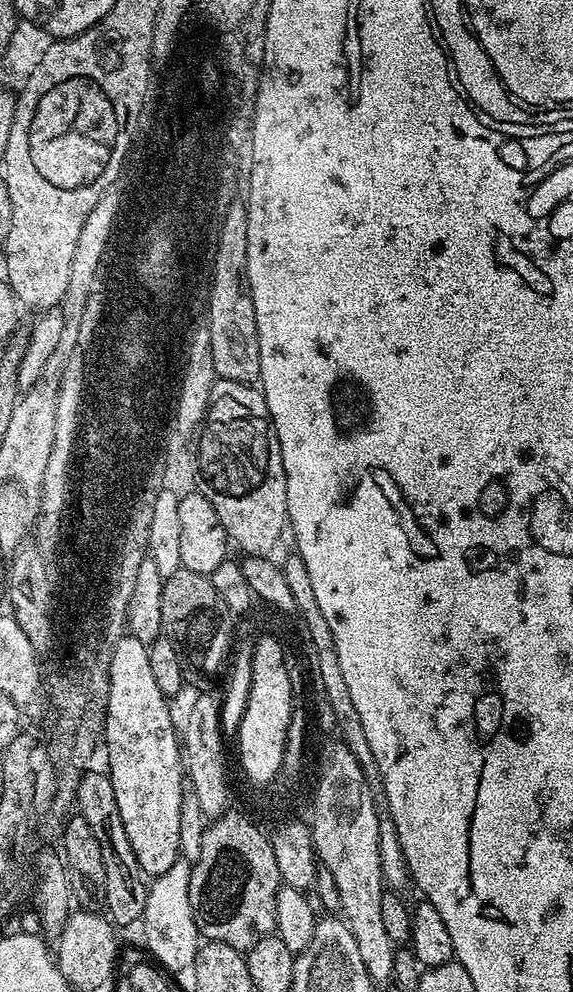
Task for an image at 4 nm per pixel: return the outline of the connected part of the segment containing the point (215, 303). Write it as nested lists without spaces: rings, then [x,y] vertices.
[[[235,207],[224,224],[224,233],[217,248],[220,250],[216,265],[215,296],[210,300],[206,325],[210,330],[210,345],[214,354],[214,370],[222,380],[255,385],[260,379],[260,347],[258,346],[258,322],[254,314],[254,302],[248,300],[244,283],[246,266],[246,226],[248,212]]]

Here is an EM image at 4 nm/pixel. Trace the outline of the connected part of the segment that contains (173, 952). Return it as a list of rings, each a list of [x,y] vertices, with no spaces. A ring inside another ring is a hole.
[[[180,859],[170,866],[166,874],[155,877],[151,881],[152,889],[147,889],[144,896],[144,940],[152,951],[151,959],[163,966],[169,973],[191,969],[196,961],[196,951],[201,946],[202,937],[196,929],[194,910],[190,898],[190,874],[192,867],[183,864]],[[168,968],[169,969],[168,969]],[[172,971],[172,972],[171,972]]]

